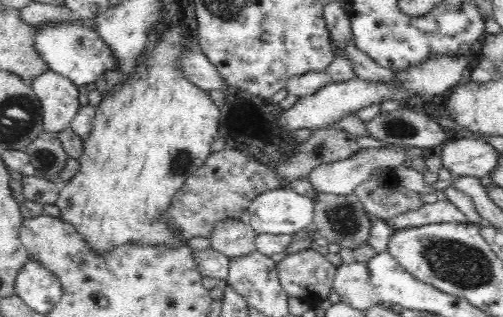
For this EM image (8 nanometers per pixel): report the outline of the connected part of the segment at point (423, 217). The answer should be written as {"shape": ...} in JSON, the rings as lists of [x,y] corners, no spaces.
{"shape":[[[439,201],[435,205],[423,205],[413,213],[405,213],[391,221],[391,229],[407,229],[407,227],[421,227],[421,225],[441,225],[441,223],[467,223],[465,215],[451,205],[449,201]]]}

